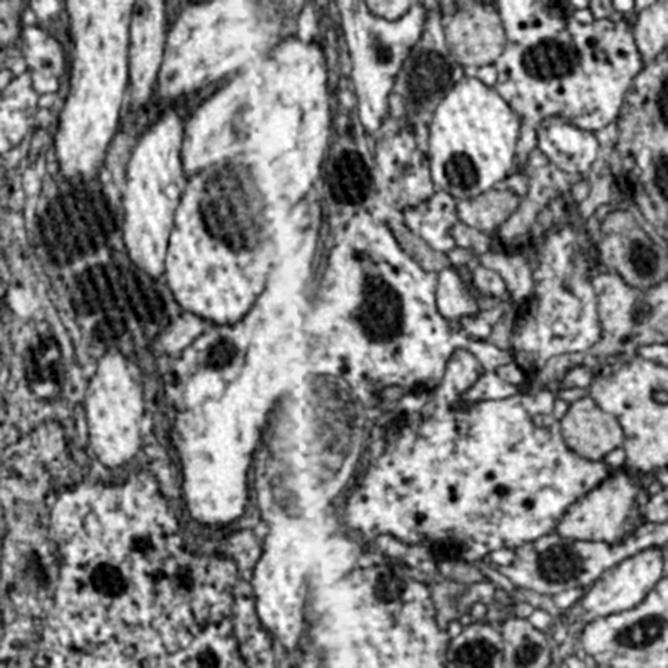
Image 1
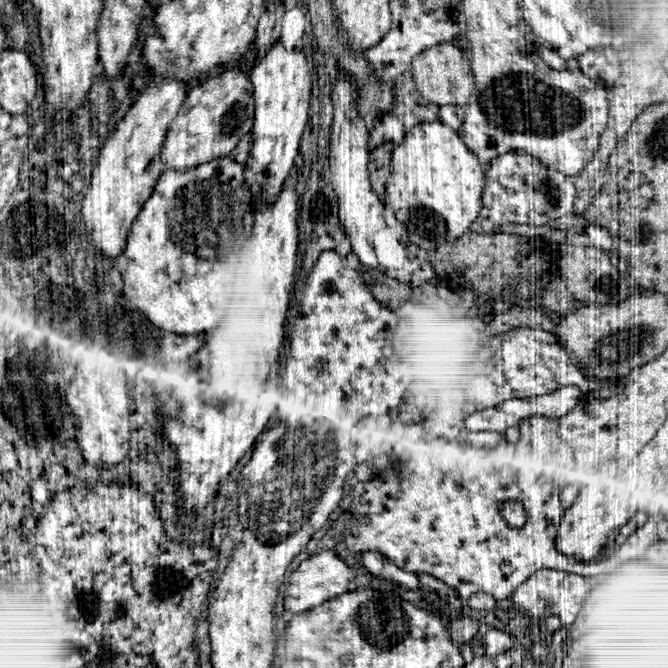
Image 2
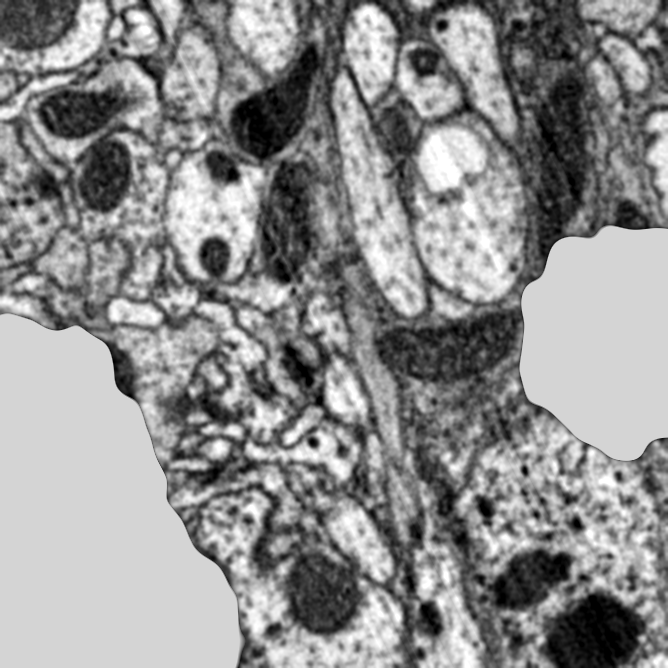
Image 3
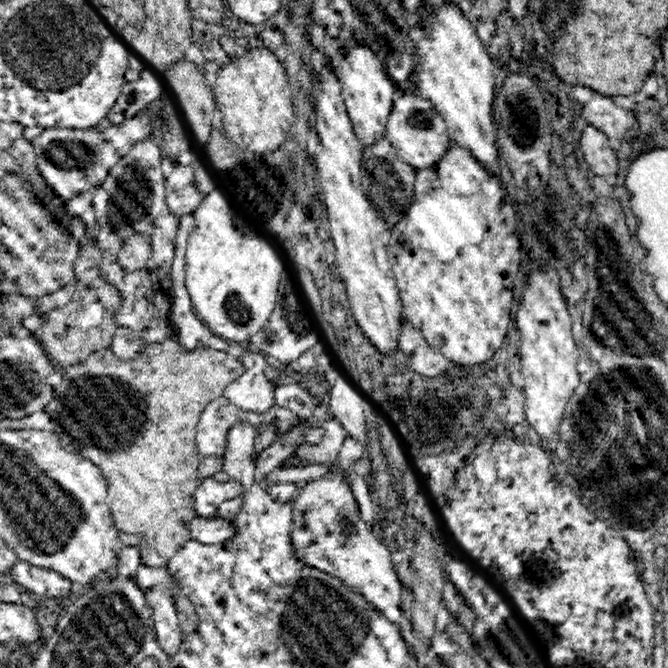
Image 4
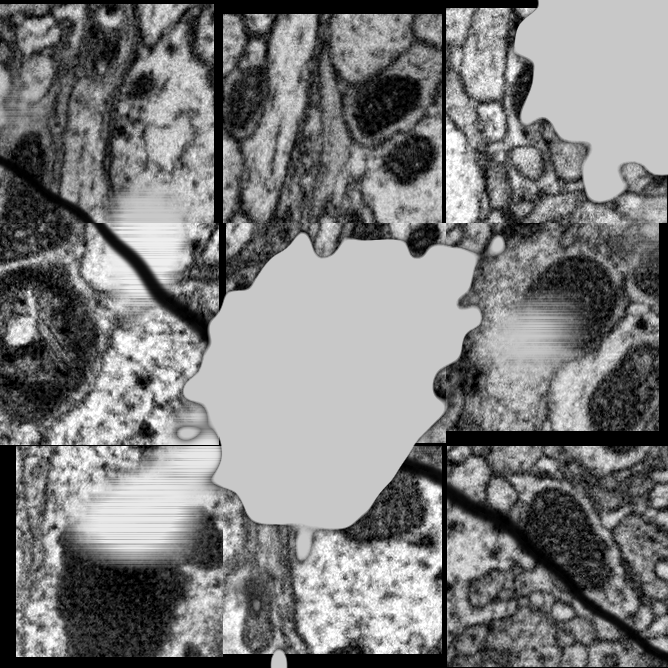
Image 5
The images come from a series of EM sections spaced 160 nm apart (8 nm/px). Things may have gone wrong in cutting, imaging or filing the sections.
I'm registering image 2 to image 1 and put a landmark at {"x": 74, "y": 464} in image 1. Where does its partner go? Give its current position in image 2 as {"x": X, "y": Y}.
{"x": 56, "y": 490}

